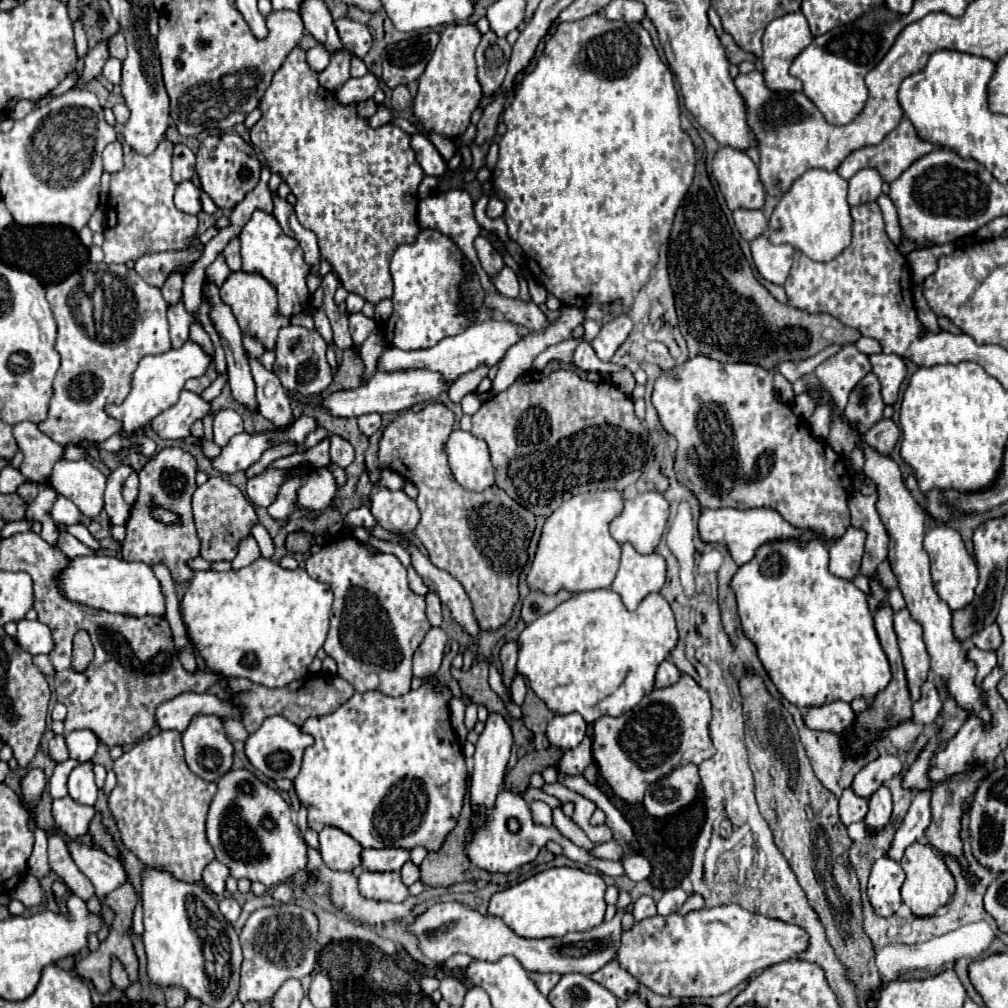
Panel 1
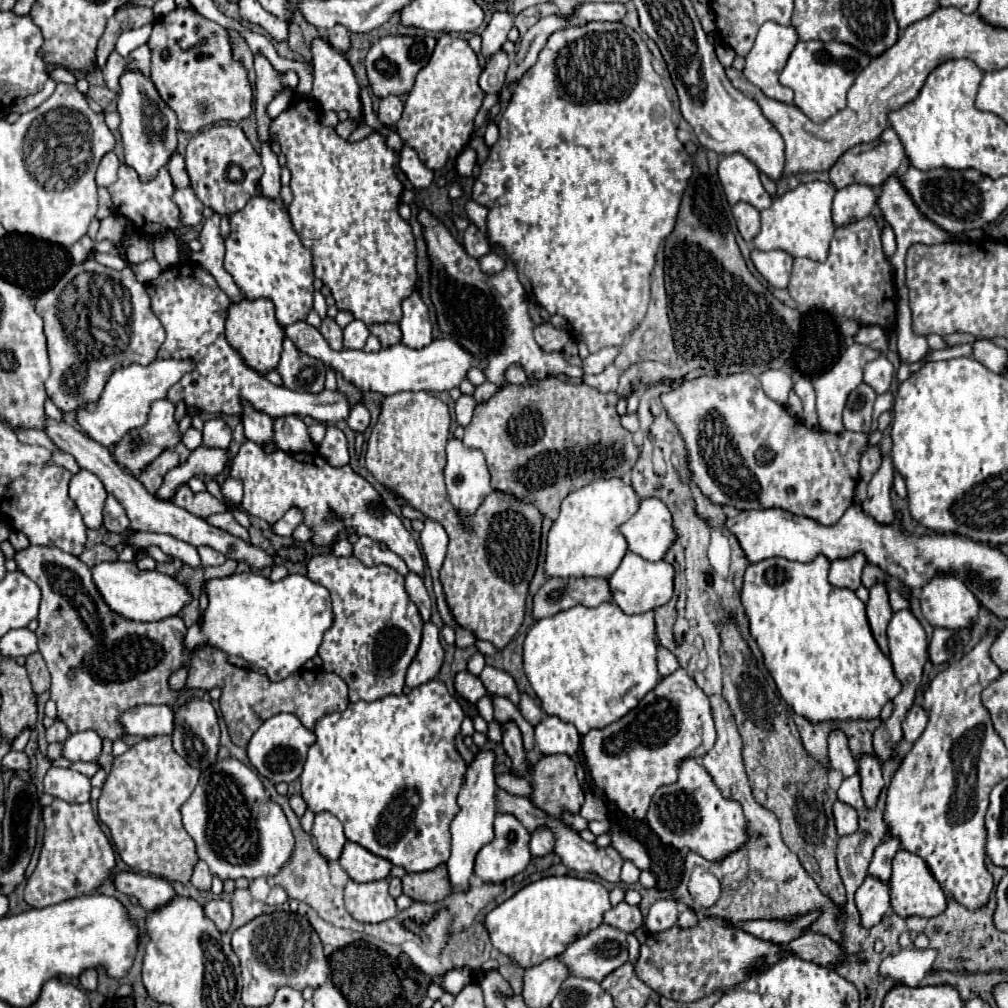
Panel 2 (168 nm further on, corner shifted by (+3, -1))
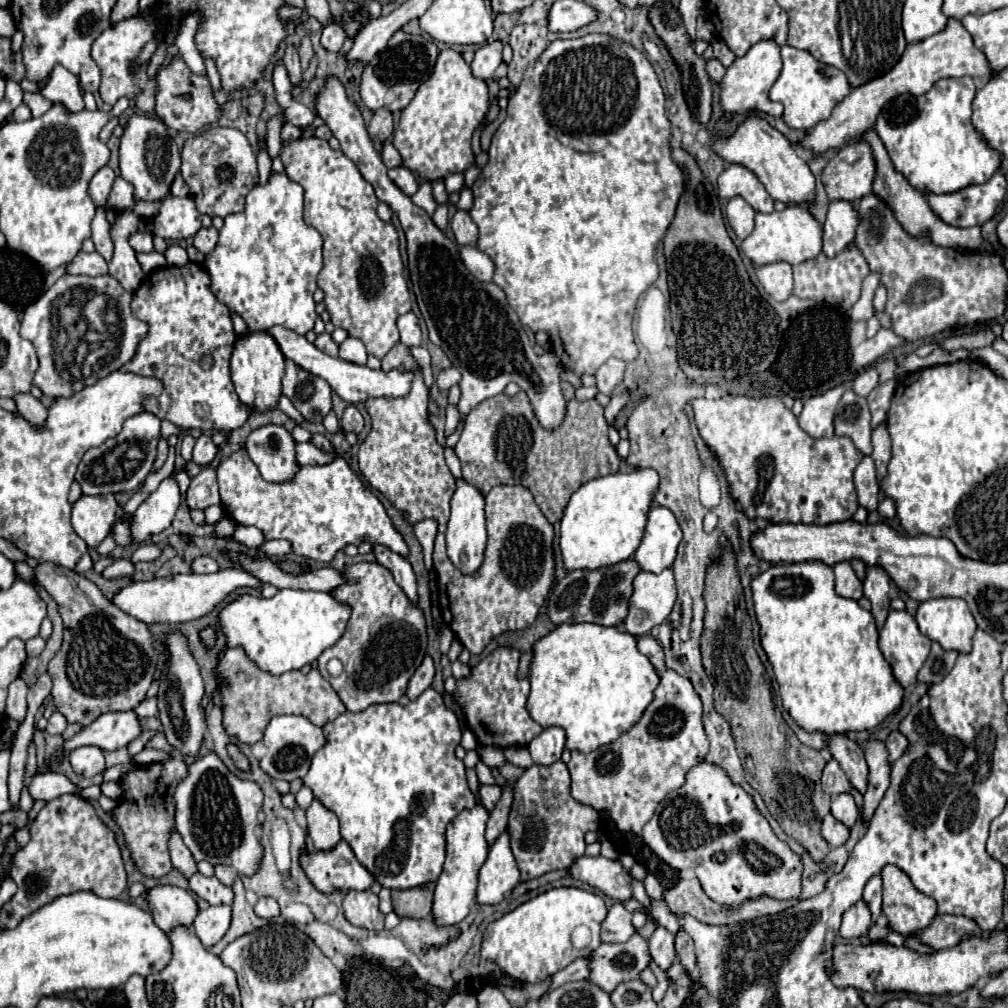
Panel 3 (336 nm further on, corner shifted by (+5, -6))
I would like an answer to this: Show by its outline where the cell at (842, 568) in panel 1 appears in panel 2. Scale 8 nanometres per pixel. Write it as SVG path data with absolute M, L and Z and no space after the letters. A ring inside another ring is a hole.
M856 554L852 558L844 558L844 560L836 560L830 566L830 584L836 588L848 588L848 590L856 590L862 582L860 582L860 574L862 568L866 564L864 554Z

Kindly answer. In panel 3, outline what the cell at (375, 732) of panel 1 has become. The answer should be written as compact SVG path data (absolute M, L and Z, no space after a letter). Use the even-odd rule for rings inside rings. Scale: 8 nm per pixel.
M430 687L408 705L384 703L370 705L360 713L346 711L322 729L326 745L314 753L310 771L302 781L326 809L336 813L342 839L352 847L358 861L388 889L410 889L436 881L446 857L446 825L460 809L470 809L476 803L466 783L464 763L454 755L462 737L454 711L450 711L442 695Z

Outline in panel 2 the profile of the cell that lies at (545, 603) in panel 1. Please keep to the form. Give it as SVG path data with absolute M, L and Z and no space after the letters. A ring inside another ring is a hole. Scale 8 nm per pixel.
M550 578L534 596L534 618L548 618L578 604L596 608L610 600L608 578Z

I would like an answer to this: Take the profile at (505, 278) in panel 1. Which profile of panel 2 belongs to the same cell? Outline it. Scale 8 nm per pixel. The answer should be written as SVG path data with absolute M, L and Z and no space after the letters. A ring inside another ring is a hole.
M488 252L486 256L482 256L482 258L478 260L478 264L480 264L482 272L488 274L488 276L498 274L498 272L502 272L502 270L506 268L506 260L504 260L502 256L498 256L496 252Z

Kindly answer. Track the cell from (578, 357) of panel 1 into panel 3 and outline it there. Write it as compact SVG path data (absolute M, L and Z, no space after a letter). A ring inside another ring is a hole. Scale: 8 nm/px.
M608 359L608 361L594 373L598 391L610 395L610 393L614 391L614 387L622 381L624 367L626 367L626 363L624 363L622 359Z

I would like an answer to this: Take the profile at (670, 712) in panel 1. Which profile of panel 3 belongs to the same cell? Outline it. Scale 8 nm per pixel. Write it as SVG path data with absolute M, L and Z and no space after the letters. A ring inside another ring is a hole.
M672 669L660 675L652 703L640 721L624 731L616 741L592 753L572 751L568 771L572 777L572 797L596 811L608 811L620 831L640 833L650 821L656 805L674 789L684 785L686 771L708 753L708 737L702 725L702 701L692 683Z

